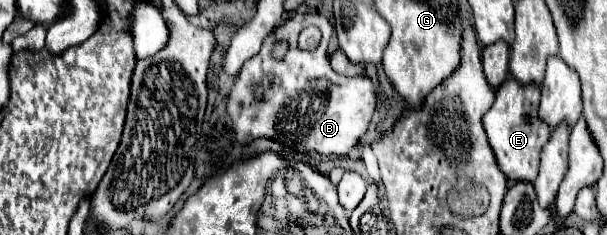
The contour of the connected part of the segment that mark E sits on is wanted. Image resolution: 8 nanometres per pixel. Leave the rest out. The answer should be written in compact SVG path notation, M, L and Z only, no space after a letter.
M507 78L495 94L495 104L489 108L489 112L483 114L487 142L495 154L499 170L503 170L503 174L511 182L533 182L539 172L541 150L551 134L549 128L537 116L539 98L541 90L537 86L521 86L517 80Z

